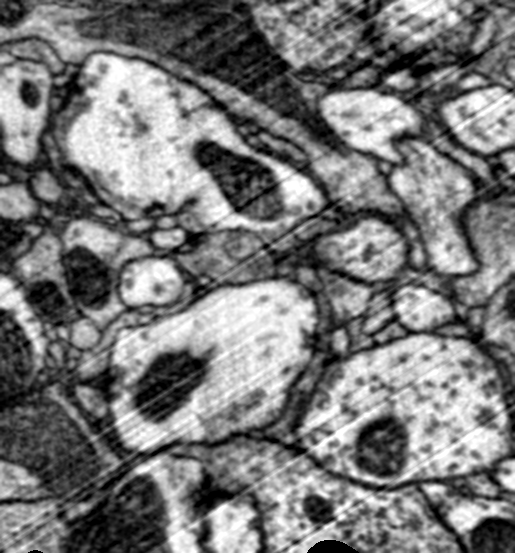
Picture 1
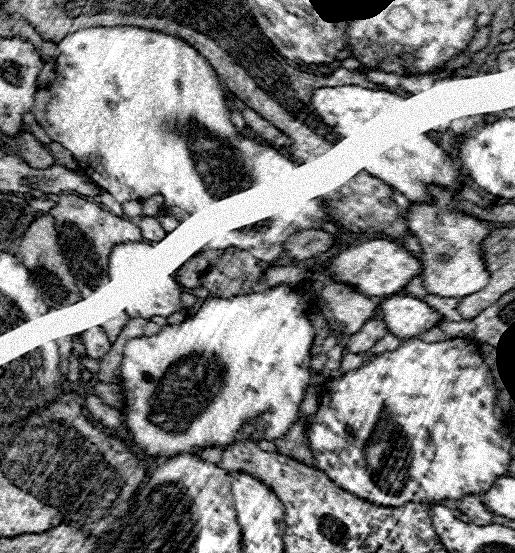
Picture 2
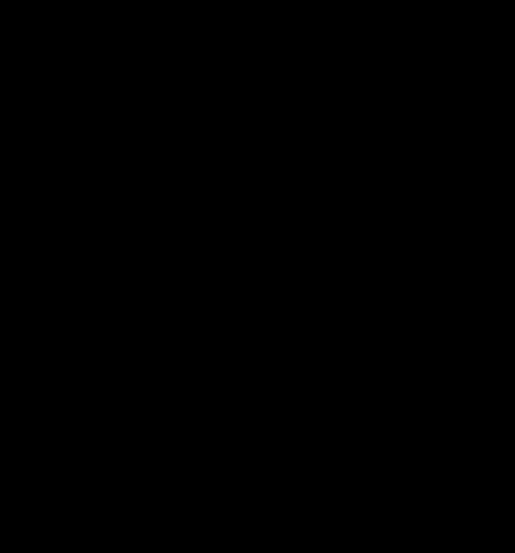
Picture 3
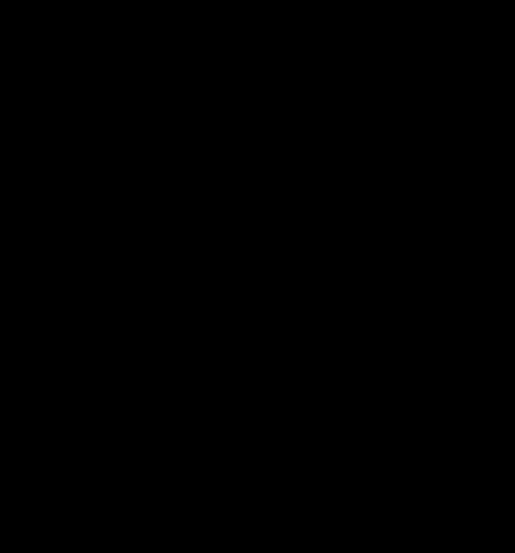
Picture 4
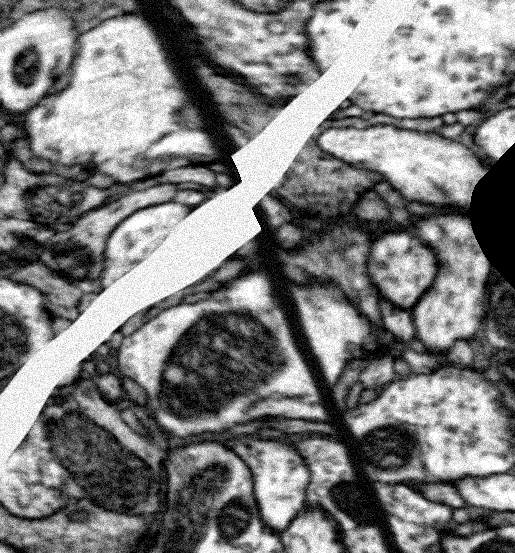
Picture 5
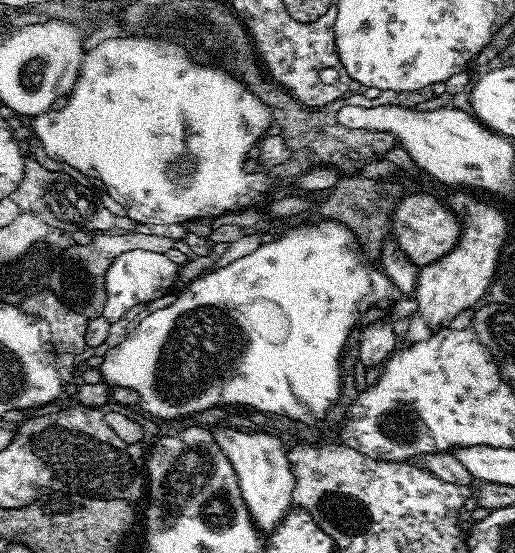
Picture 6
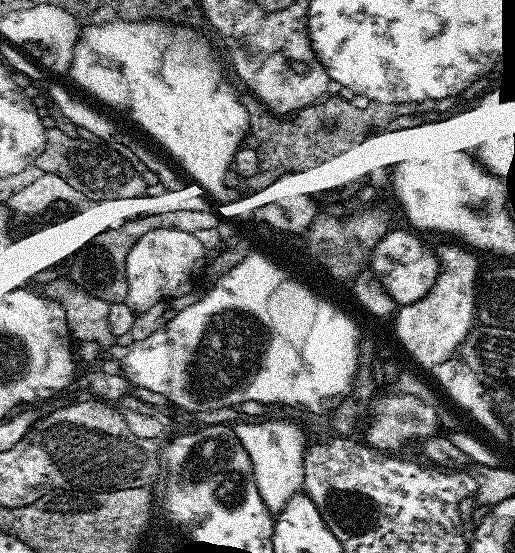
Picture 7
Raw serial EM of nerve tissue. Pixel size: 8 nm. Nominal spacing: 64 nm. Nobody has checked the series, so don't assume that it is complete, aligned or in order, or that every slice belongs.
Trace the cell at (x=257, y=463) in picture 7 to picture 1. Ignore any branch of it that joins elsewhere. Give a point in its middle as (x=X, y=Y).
(x=234, y=535)

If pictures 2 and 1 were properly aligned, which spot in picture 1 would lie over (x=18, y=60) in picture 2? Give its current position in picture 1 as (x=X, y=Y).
(x=37, y=75)

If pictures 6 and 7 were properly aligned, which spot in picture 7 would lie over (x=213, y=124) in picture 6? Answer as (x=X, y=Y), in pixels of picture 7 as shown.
(x=193, y=127)

